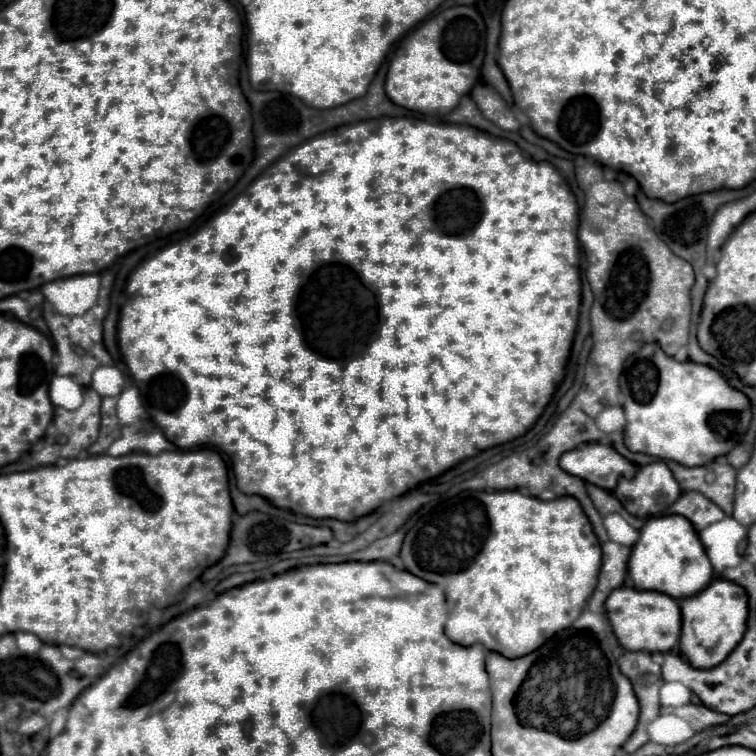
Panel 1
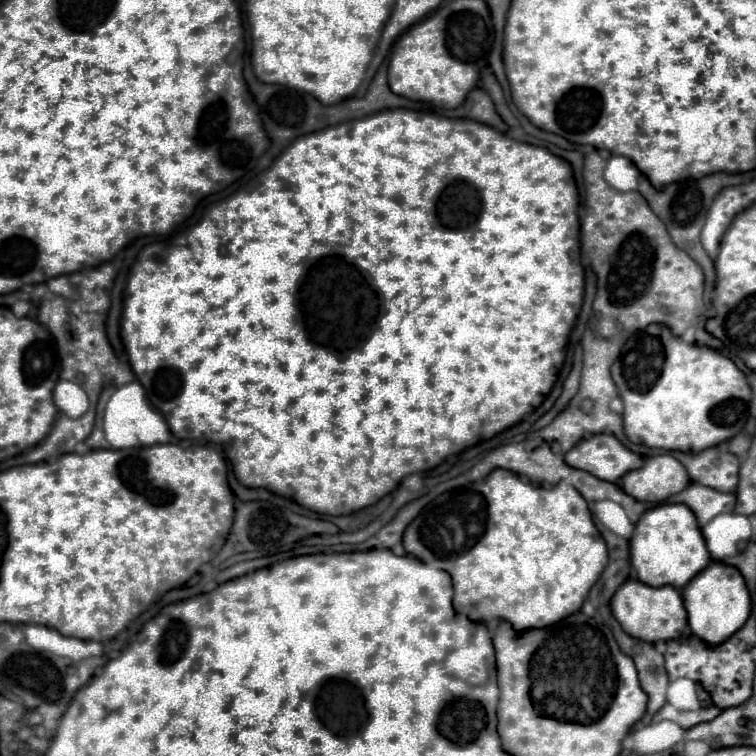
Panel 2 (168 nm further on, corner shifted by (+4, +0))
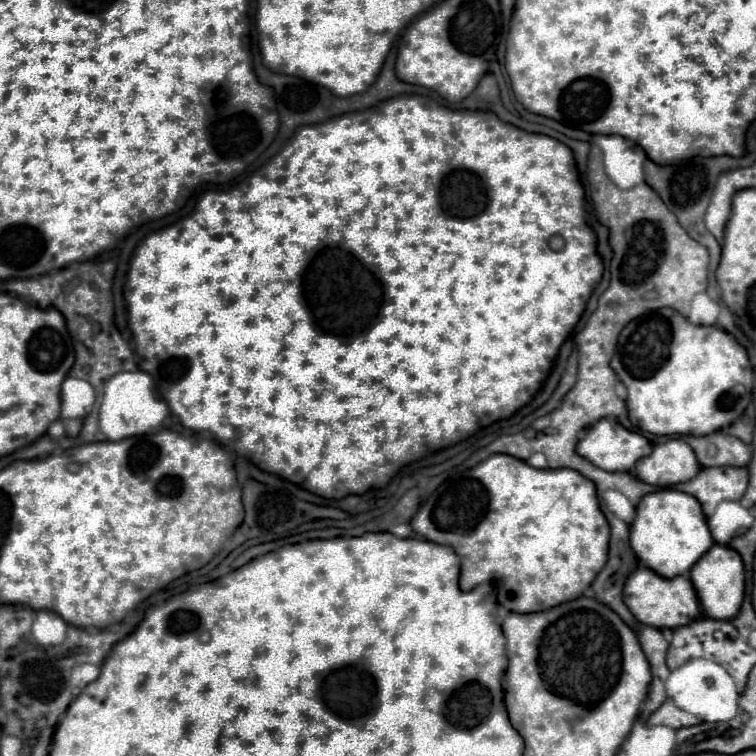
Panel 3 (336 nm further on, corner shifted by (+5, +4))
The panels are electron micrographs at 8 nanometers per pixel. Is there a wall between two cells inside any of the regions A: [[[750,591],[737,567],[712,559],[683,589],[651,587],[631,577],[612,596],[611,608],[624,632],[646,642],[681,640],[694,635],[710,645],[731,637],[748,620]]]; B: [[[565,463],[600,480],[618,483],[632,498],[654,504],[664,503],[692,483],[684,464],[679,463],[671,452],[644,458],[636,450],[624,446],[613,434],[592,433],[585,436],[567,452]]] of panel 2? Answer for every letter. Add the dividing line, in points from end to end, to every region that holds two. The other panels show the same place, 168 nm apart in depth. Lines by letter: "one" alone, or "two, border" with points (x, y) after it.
A: two, border (681, 590), (687, 623), (691, 633)
B: two, border (645, 458), (639, 467), (630, 470), (619, 483)

